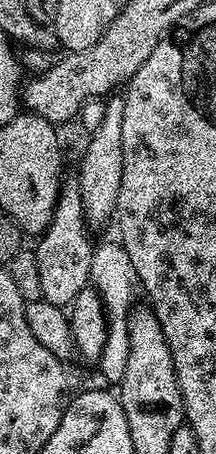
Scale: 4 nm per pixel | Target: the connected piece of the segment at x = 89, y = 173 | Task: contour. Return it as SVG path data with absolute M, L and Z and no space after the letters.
M112 95L107 98L108 106L84 149L84 158L80 161L78 184L82 195L84 218L89 226L104 225L113 220L118 203L118 187L122 187L122 115L124 114L124 97Z

